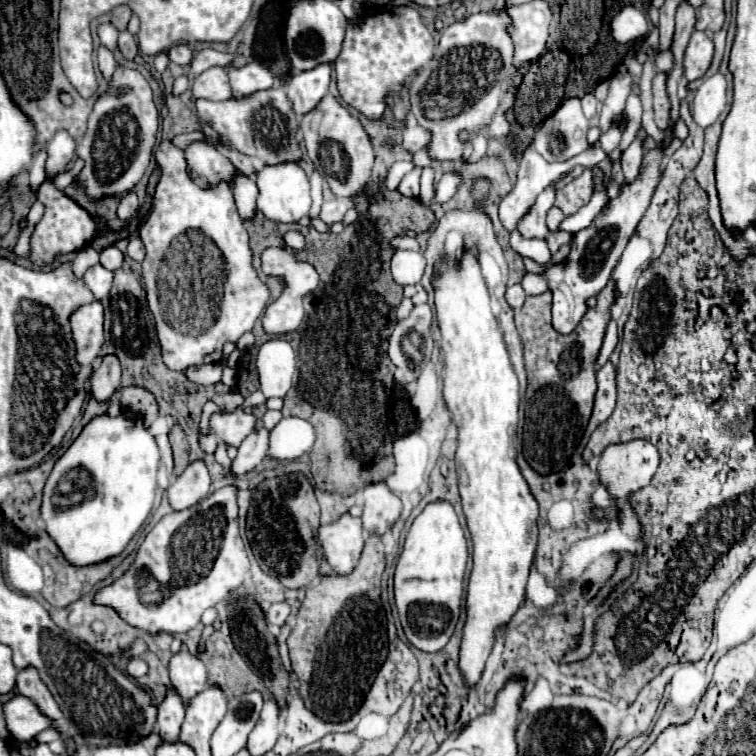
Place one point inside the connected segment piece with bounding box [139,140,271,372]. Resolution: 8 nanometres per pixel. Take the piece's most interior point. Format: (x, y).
(206, 300)

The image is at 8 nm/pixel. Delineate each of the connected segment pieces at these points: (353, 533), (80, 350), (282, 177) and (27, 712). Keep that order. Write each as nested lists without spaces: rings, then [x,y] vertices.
[[[351,514],[341,516],[335,524],[319,528],[319,542],[323,546],[323,554],[335,574],[349,574],[363,552],[365,536],[361,530],[361,520]]]
[[[91,302],[71,314],[71,334],[75,338],[79,366],[89,366],[99,354],[105,342],[103,338],[103,304]]]
[[[285,162],[277,166],[265,166],[257,178],[259,198],[257,208],[275,222],[299,222],[303,216],[309,214],[311,208],[311,194],[309,194],[309,180],[297,162]]]
[[[21,694],[3,704],[3,716],[7,722],[7,730],[17,742],[29,742],[39,732],[51,726],[49,718],[45,718],[39,708]]]

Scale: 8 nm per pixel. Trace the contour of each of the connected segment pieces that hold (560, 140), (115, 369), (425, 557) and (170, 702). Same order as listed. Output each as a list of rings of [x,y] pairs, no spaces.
[[[569,98],[541,124],[533,146],[547,162],[565,162],[589,148],[587,130],[589,120],[581,110],[581,100]]]
[[[113,354],[103,356],[91,374],[93,396],[99,402],[109,400],[121,388],[121,364]]]
[[[435,500],[413,520],[395,568],[395,602],[407,640],[423,650],[437,652],[449,642],[459,620],[467,540],[453,504]]]
[[[169,690],[163,704],[159,704],[159,714],[157,714],[157,730],[161,740],[177,742],[183,718],[185,718],[185,708],[179,692]]]

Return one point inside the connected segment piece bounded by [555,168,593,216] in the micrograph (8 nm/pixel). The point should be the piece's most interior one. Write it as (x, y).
(578, 192)

